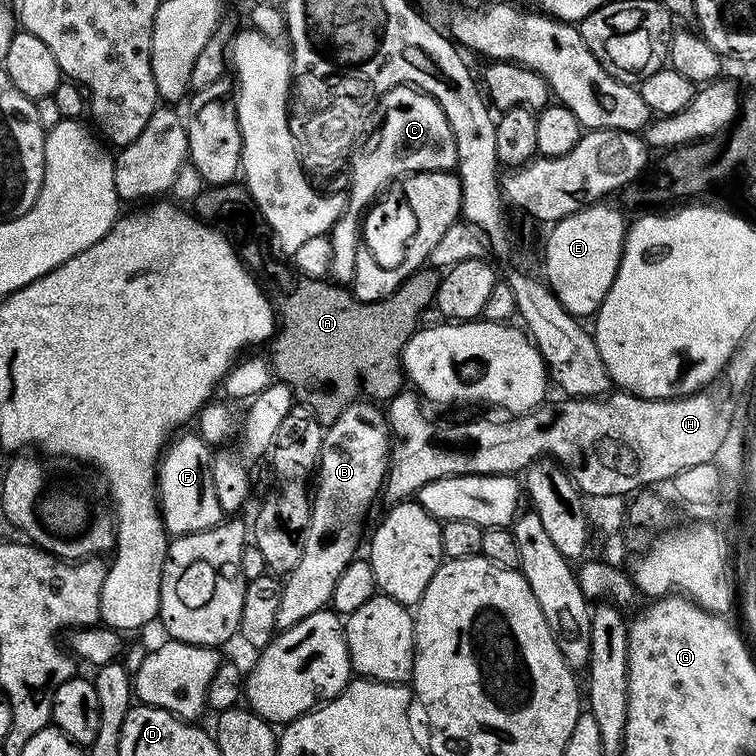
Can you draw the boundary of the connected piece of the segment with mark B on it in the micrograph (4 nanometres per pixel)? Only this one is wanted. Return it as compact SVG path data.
M357 402L346 406L346 410L342 410L342 414L338 414L338 418L327 425L324 430L324 441L320 447L320 458L318 461L318 476L320 472L320 481L315 481L314 495L311 497L312 502L312 517L310 518L310 530L306 534L306 550L302 550L302 562L298 562L298 566L294 566L294 570L287 573L286 579L282 584L282 603L278 605L278 622L277 629L283 630L294 626L298 622L302 622L302 618L310 618L310 614L315 612L323 612L331 605L332 595L334 594L334 585L338 582L338 578L342 578L342 574L348 569L349 564L357 559L358 552L356 547L360 544L360 535L364 532L364 515L372 508L372 503L375 502L376 496L381 495L384 487L384 481L388 479L388 461L390 459L390 429L383 411L380 412L375 403L372 402Z

